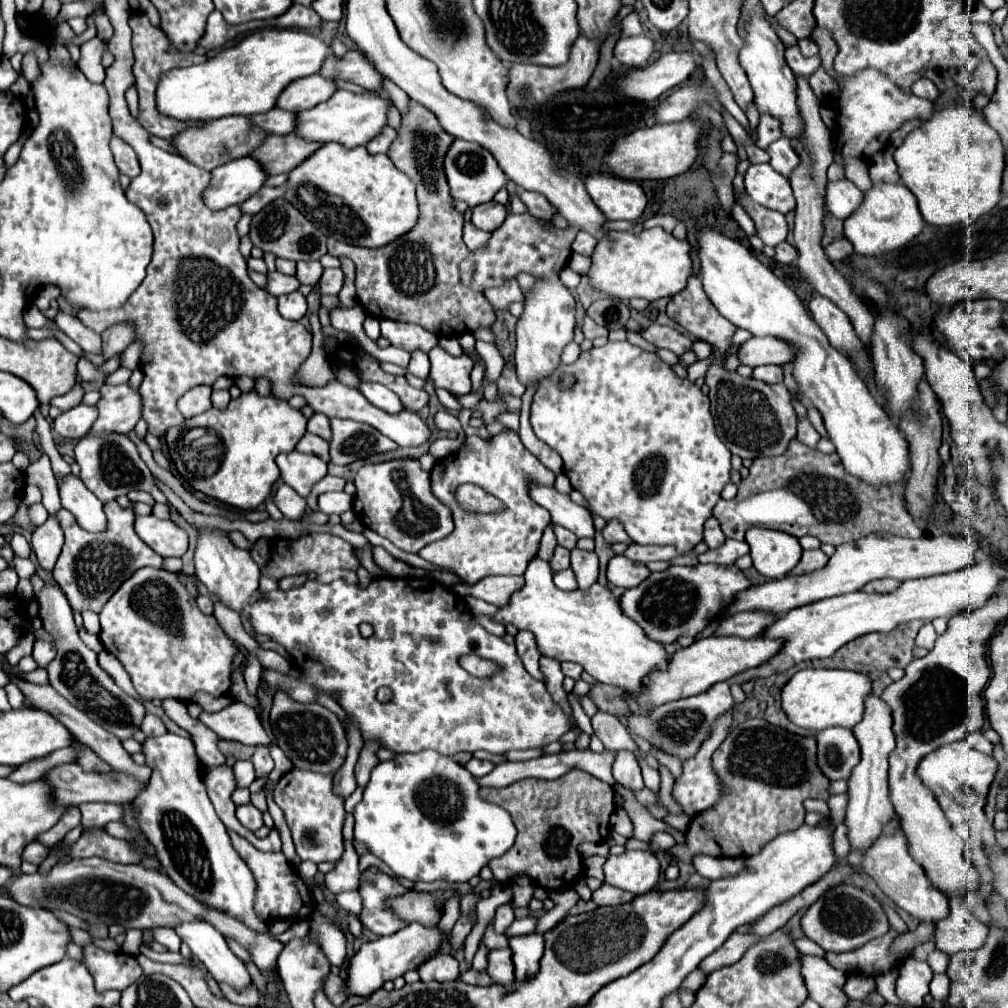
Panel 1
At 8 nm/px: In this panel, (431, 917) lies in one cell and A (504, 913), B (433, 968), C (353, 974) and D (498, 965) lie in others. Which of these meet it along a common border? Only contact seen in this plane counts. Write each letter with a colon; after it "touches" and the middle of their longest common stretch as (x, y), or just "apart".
A: apart
B: apart
C: touches (422, 925)
D: apart

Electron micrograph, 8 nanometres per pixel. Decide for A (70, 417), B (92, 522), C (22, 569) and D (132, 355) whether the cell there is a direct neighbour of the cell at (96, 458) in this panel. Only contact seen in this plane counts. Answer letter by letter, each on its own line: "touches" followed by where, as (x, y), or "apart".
A: touches (82, 436)
B: touches (90, 490)
C: apart
D: apart

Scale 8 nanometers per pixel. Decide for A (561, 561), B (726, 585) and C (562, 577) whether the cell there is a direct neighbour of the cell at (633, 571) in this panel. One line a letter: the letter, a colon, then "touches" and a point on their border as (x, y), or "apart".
A: apart
B: touches (639, 583)
C: apart

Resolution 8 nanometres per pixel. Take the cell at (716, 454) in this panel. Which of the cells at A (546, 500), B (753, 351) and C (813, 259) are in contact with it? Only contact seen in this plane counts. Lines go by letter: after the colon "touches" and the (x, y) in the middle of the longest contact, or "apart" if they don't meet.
A: touches (589, 511)
B: apart
C: apart

